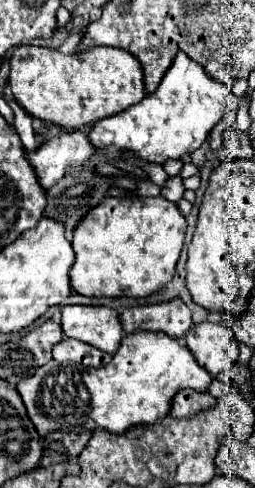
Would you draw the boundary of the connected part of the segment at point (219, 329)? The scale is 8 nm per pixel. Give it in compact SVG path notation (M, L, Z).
M196 324L188 330L186 344L196 362L206 368L212 378L236 364L238 342L234 340L234 332L230 332L230 328L224 324Z

